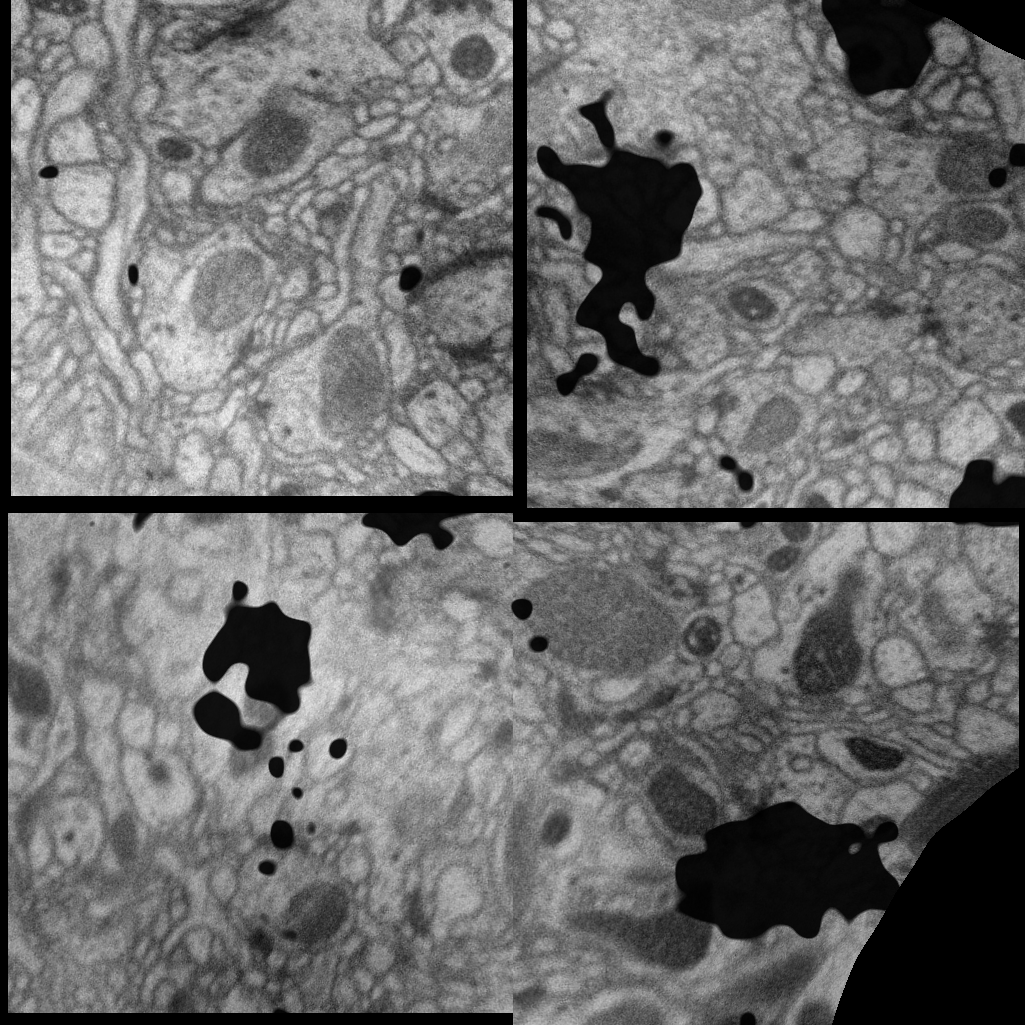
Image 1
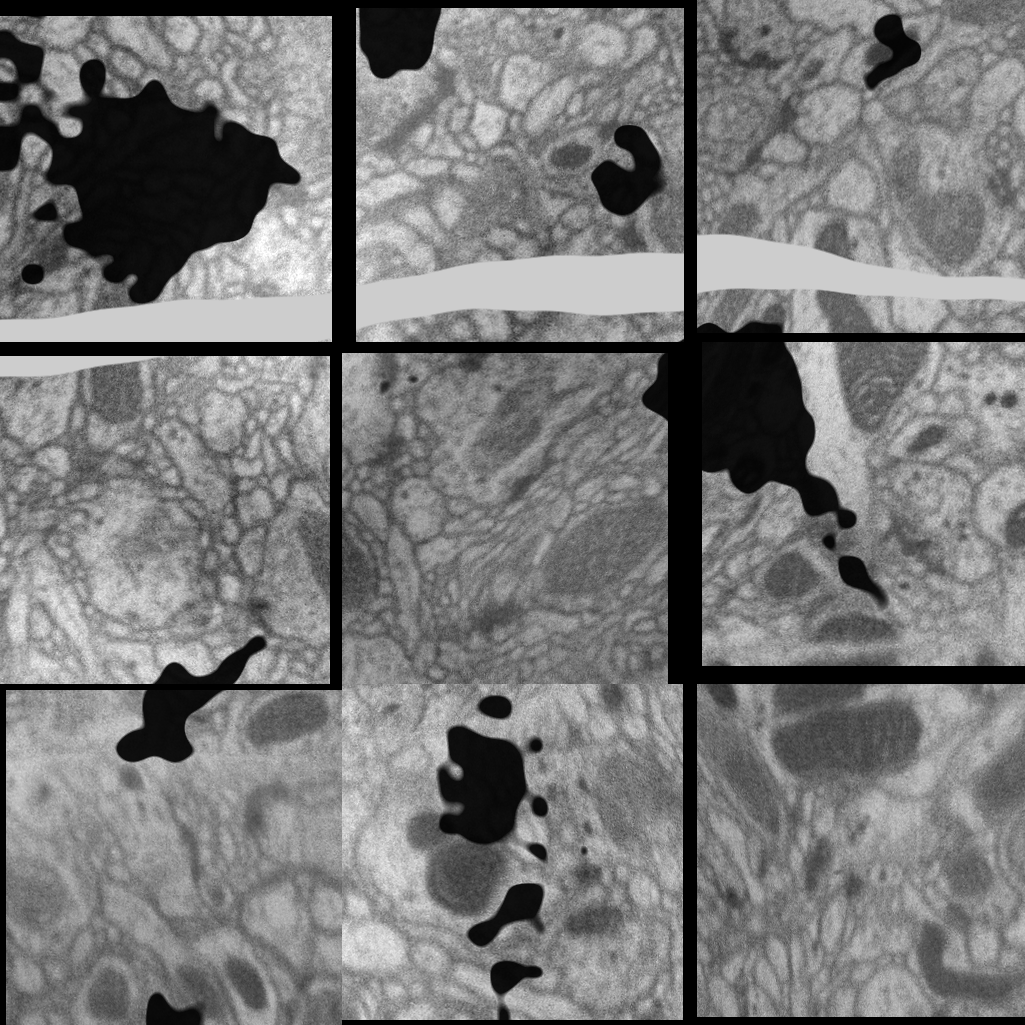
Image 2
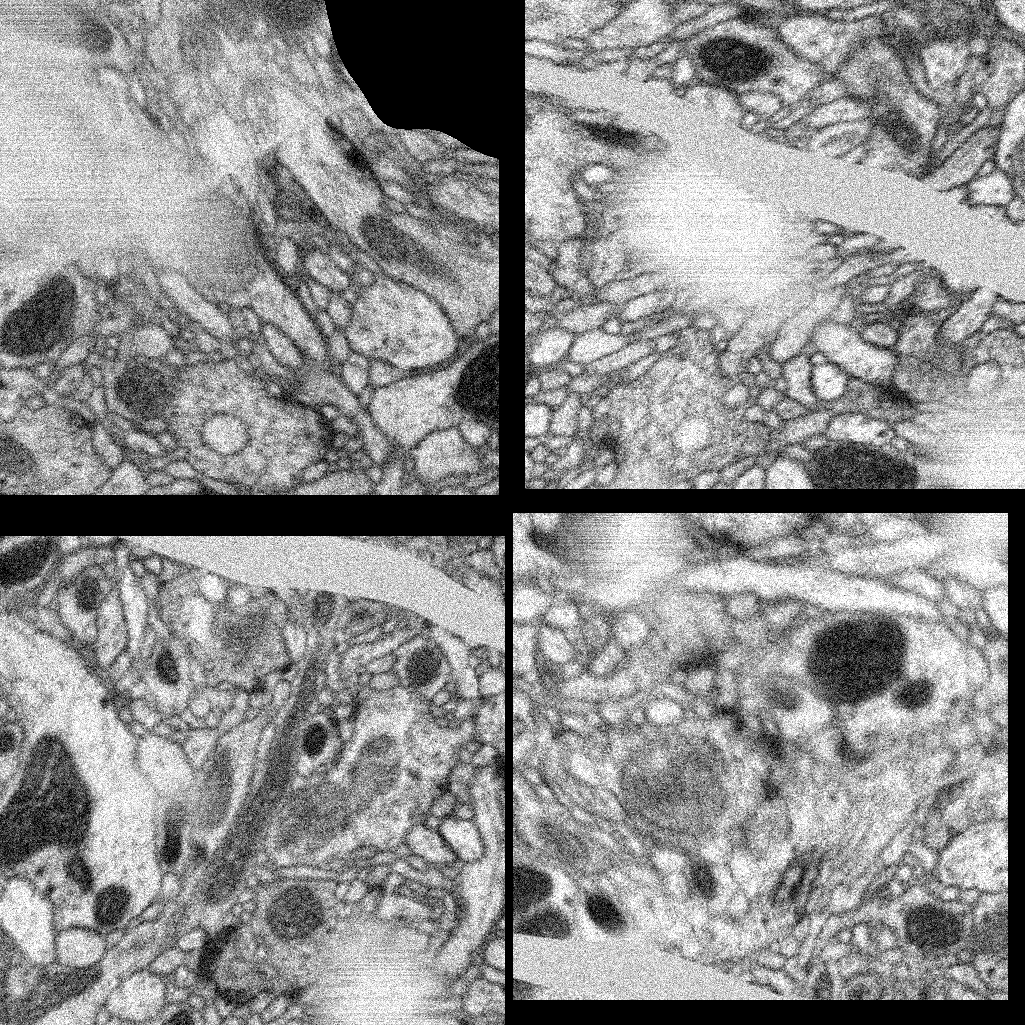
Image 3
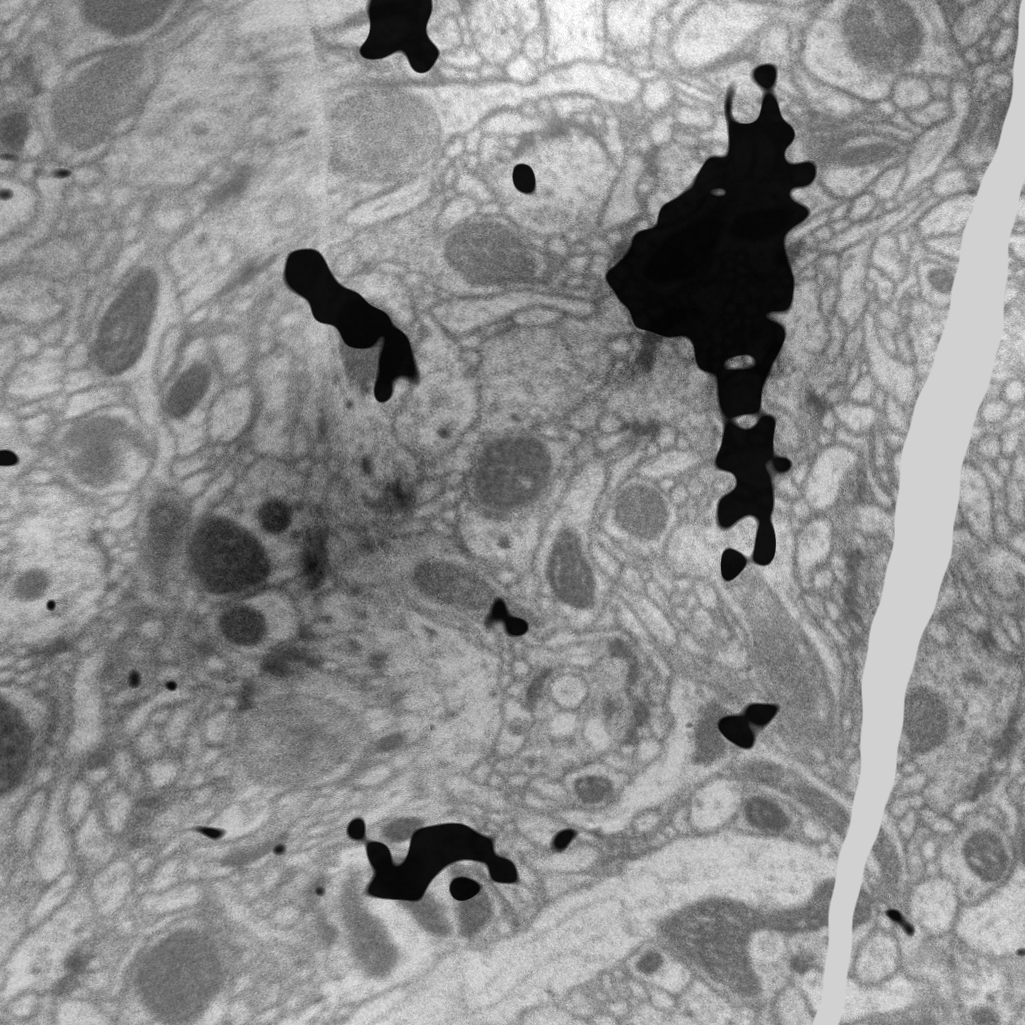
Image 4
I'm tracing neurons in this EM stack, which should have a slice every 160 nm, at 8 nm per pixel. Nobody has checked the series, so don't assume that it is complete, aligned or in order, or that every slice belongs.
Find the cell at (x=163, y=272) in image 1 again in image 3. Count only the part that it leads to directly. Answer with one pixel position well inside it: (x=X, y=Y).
(x=288, y=438)

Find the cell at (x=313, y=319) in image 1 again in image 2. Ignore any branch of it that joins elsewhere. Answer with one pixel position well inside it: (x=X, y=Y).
(x=248, y=554)

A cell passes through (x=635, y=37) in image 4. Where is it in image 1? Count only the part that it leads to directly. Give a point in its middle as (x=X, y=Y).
(x=76, y=140)

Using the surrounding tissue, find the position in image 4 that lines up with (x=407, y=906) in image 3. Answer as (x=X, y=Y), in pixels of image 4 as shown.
(x=877, y=576)

